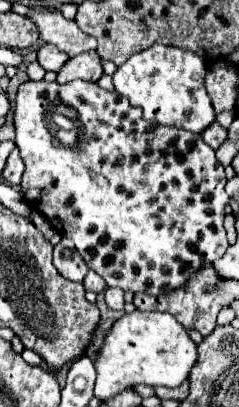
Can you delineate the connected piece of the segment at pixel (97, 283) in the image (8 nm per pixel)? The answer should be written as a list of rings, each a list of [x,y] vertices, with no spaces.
[[[92,270],[86,274],[86,280],[84,280],[82,284],[84,284],[86,290],[92,290],[92,292],[96,292],[96,294],[98,294],[98,292],[104,292],[104,290],[108,288],[106,282],[102,280],[102,276],[98,276],[98,274],[92,272]]]

